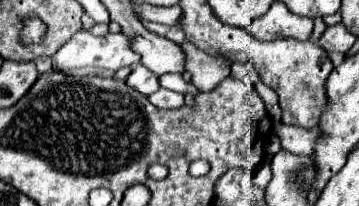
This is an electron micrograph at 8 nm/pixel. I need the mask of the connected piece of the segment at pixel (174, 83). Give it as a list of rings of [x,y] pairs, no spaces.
[[[162,74],[158,80],[160,80],[162,88],[168,88],[168,90],[174,90],[180,94],[184,94],[184,92],[192,92],[194,96],[198,94],[198,90],[192,84],[188,84],[180,74]]]

